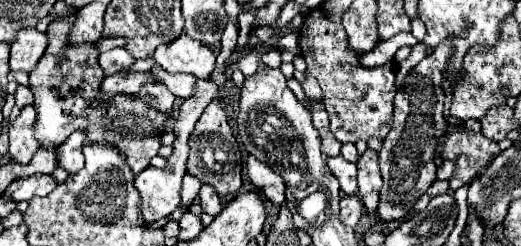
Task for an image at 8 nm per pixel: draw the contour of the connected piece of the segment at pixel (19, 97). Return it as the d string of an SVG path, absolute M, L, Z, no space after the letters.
M18 87L16 89L16 107L24 107L24 105L31 105L34 102L32 91L28 87Z

